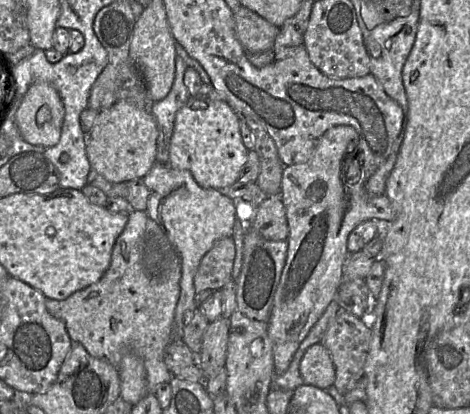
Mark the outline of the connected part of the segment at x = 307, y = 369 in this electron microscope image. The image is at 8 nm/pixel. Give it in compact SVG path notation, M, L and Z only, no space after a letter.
M321 344L310 346L304 353L299 371L304 384L326 390L334 385L335 367L330 352Z

